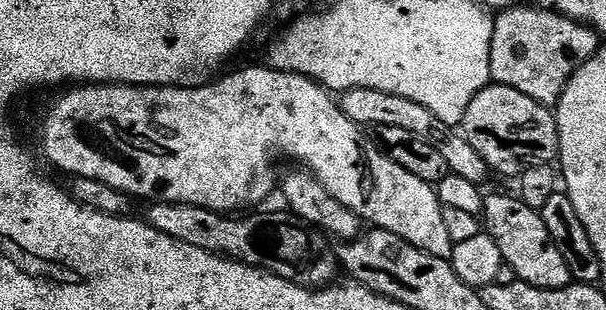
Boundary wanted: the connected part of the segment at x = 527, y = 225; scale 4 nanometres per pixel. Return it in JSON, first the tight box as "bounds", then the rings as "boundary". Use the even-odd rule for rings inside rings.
{"bounds":[481,193,574,290],"boundary":[[[487,193],[485,199],[486,203],[481,212],[485,233],[490,234],[492,240],[496,240],[504,265],[512,268],[512,272],[516,272],[518,281],[527,282],[536,288],[548,288],[549,290],[564,288],[574,282],[572,272],[568,272],[568,264],[564,261],[564,255],[560,253],[560,248],[556,248],[552,236],[548,233],[548,224],[544,224],[539,211],[528,208],[528,204],[524,204],[521,197],[515,195],[513,198],[510,194]]]}

